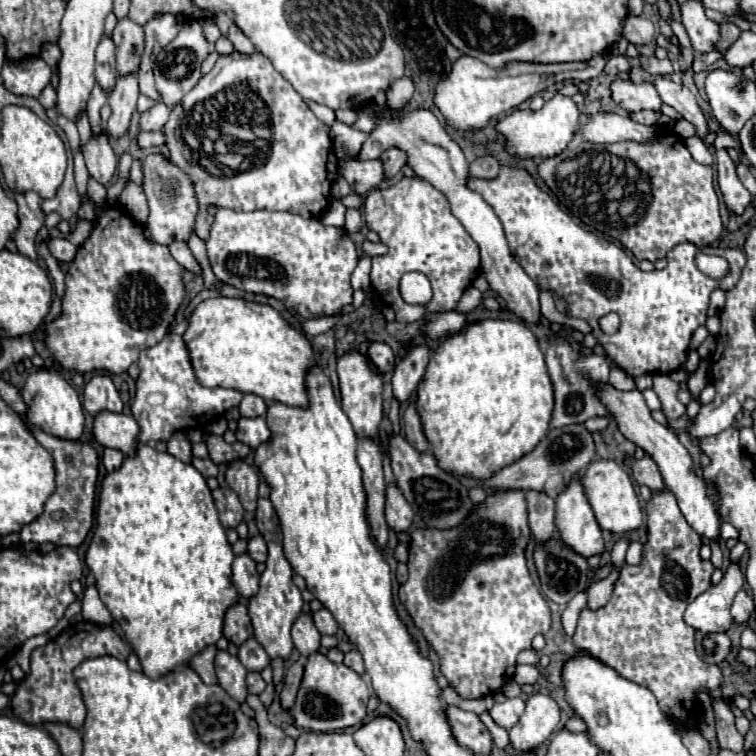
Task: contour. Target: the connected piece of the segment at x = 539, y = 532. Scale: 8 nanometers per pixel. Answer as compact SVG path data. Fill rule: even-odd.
M538 490L526 492L528 500L528 516L530 516L530 530L538 542L548 542L554 536L554 500Z

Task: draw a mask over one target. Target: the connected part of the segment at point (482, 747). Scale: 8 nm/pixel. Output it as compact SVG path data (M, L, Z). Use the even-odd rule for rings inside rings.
M446 706L444 712L448 724L452 726L452 736L456 738L456 742L460 742L460 746L466 746L476 754L492 752L492 736L486 730L486 726L480 722L478 714L460 710L458 706Z

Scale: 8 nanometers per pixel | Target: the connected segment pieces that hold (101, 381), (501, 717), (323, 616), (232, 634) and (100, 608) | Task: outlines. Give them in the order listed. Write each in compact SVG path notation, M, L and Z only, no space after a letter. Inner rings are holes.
M98 374L86 382L82 404L84 404L86 412L90 412L92 416L98 414L100 410L122 412L122 400L108 374Z
M506 698L502 704L494 704L490 710L490 716L494 722L506 730L510 730L520 716L524 714L524 700L522 698Z
M322 608L322 610L314 612L312 616L314 616L314 624L316 624L316 628L318 628L318 632L320 632L320 634L336 634L338 624L336 624L334 616L332 616L326 608Z
M236 602L234 606L230 606L226 610L224 616L224 636L234 642L234 644L242 644L248 636L252 636L252 624L250 624L250 616L248 616L248 608L242 602Z
M88 586L84 590L84 598L82 598L82 616L84 620L98 624L98 626L110 626L112 624L112 616L108 612L108 608L102 604L98 590L94 586Z

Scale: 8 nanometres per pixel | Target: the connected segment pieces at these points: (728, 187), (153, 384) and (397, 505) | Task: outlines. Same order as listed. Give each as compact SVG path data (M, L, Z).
M720 148L716 152L716 164L718 164L718 184L720 184L720 190L722 190L726 206L732 212L742 214L746 210L746 206L750 206L752 194L738 180L734 162L732 162L732 158L730 158L726 148Z
M166 334L162 342L140 352L140 376L136 378L136 394L132 400L132 416L140 426L138 442L168 442L174 432L186 428L202 428L210 418L238 406L242 394L226 388L206 388L194 378L186 344L178 334Z
M396 482L386 484L386 522L392 530L404 532L412 524L412 506L404 498L402 490L396 486Z

